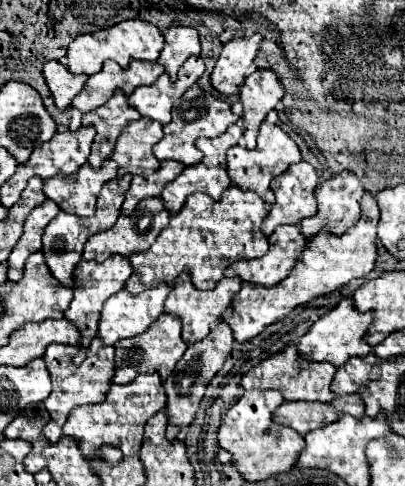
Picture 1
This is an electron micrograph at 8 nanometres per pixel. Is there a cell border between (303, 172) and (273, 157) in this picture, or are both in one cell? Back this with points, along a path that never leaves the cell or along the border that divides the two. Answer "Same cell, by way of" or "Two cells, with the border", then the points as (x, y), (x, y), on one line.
Two cells, with the border (269, 207), (275, 202), (271, 181), (280, 174), (283, 174), (291, 165), (297, 164), (303, 159)

